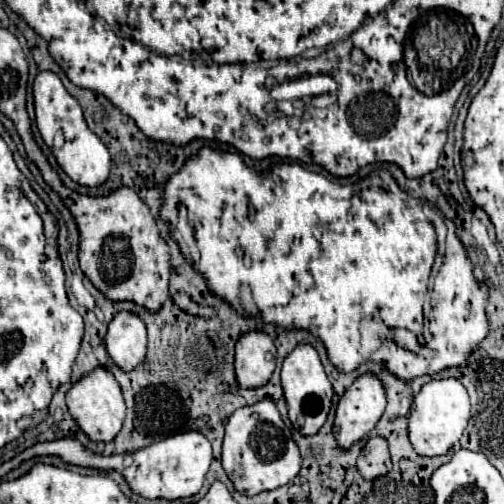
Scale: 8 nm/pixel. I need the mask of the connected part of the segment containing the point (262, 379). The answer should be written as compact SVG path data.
M264 331L244 333L236 341L236 379L240 387L260 387L268 383L274 373L276 345Z

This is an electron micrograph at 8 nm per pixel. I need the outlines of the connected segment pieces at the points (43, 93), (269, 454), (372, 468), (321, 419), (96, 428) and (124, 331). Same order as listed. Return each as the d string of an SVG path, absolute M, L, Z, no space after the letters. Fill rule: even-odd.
M40 71L36 75L36 79L34 79L34 101L36 101L38 129L40 129L46 145L54 151L58 165L80 185L96 187L96 185L104 183L108 173L110 173L110 153L108 153L106 145L88 129L80 103L66 91L66 87L62 85L62 81L56 73ZM58 129L66 137L66 143L62 145L62 149L52 147L52 137Z
M258 401L230 415L222 447L222 467L234 487L244 495L258 495L282 487L300 473L300 449L294 443L290 429L284 425L274 401Z
M370 437L368 443L364 445L364 449L360 451L356 467L364 479L376 479L380 475L386 475L392 469L386 439L384 437Z
M310 343L296 345L294 351L284 359L282 387L284 387L284 397L288 403L288 417L294 423L294 427L298 427L302 435L318 433L318 429L326 423L332 397L334 397L334 389L318 357L318 351Z
M94 369L86 373L86 377L76 381L72 389L66 393L66 405L68 405L70 415L80 425L80 429L94 441L114 439L122 427L124 411L126 411L122 389L108 369Z
M120 311L110 321L106 347L114 363L124 371L130 371L144 361L146 339L148 339L148 333L146 333L144 321L130 311Z

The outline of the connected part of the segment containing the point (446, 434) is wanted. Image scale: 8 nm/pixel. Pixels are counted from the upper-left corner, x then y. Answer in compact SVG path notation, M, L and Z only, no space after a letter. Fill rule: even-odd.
M432 379L422 385L420 393L414 397L410 415L408 415L408 431L414 449L420 455L444 455L448 449L458 443L470 419L470 397L466 387L458 379Z

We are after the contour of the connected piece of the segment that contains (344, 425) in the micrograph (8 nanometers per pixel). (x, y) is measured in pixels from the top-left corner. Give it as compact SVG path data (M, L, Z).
M364 373L360 375L348 389L346 393L340 397L338 409L336 409L336 421L334 421L334 435L338 439L338 443L342 447L352 447L356 441L360 441L362 437L366 437L378 423L378 419L382 417L384 409L386 409L386 387L382 385L382 381L372 375L372 373Z

